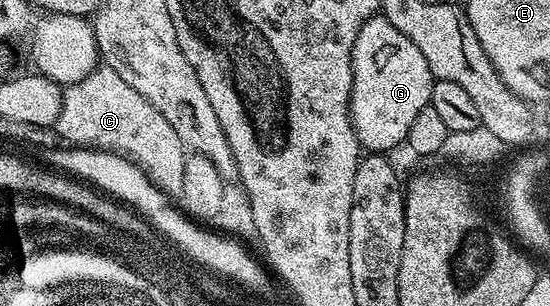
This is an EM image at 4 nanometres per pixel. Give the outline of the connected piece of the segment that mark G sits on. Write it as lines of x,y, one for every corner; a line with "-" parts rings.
377,16
366,20
354,40
352,48
352,91
348,101
348,112
352,116
352,127
361,147
368,152
389,152
396,145
406,143
406,132
410,132
410,124
422,112
422,108
430,105
432,100
433,76
430,64
418,52
411,40
406,40
390,20

